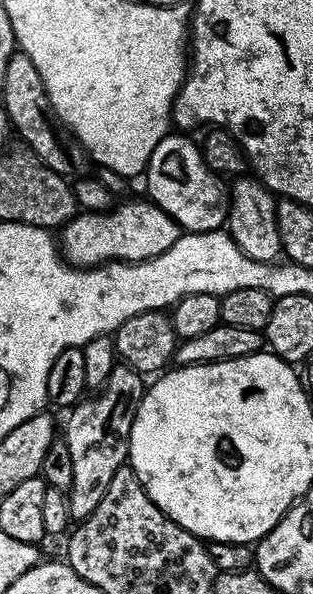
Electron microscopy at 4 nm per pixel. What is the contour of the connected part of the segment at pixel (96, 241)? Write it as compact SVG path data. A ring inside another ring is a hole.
M150 200L123 202L106 210L76 213L62 227L61 253L76 268L101 266L105 262L144 262L153 256L161 256L165 248L181 237L181 227L160 206Z

